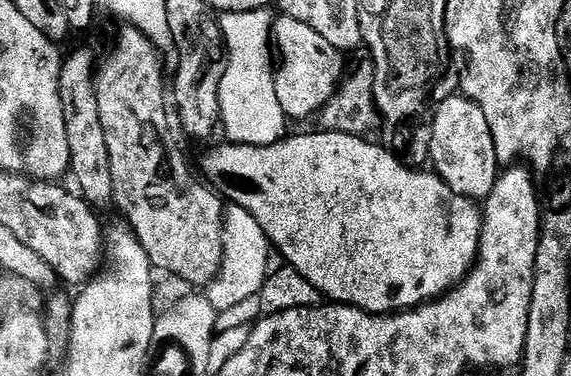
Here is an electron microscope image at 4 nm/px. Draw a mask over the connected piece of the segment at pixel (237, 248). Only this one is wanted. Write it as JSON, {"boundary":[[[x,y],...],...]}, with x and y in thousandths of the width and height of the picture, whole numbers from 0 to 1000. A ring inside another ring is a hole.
{"boundary":[[[401,551],[391,566],[394,582],[394,665],[391,699],[380,737],[363,761],[363,787],[370,816],[382,835],[394,838],[399,822],[415,822],[427,801],[436,801],[455,782],[464,739],[475,723],[471,673],[475,654],[461,604],[447,593],[447,582],[433,561]]]}

